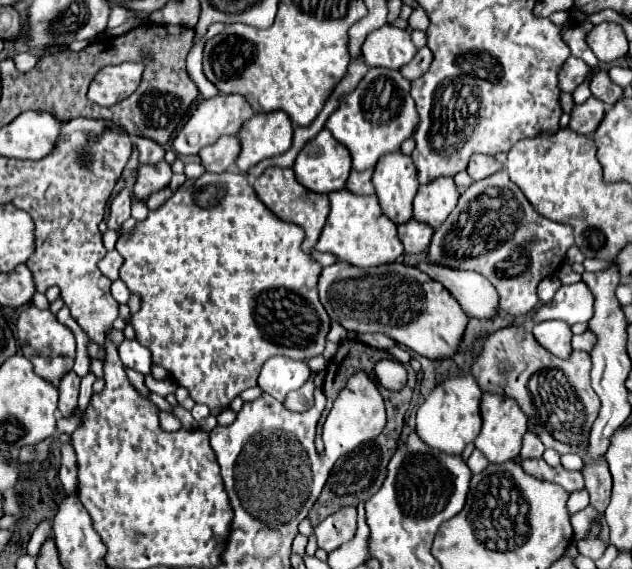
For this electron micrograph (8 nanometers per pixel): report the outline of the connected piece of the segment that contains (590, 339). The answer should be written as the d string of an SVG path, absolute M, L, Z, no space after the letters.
M589 327L581 335L573 335L573 349L575 351L587 351L589 353L595 347L595 343L597 343L597 337Z

